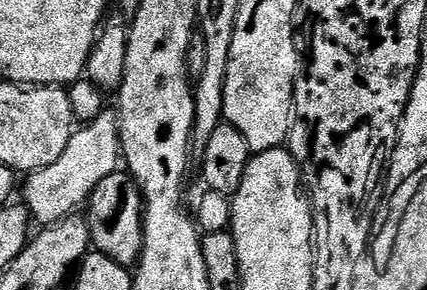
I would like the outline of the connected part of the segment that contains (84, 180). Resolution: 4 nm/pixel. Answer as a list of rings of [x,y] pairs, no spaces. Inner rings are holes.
[[[103,112],[96,120],[79,125],[68,140],[68,148],[48,168],[40,168],[25,179],[26,199],[24,205],[30,211],[33,221],[43,227],[63,222],[75,213],[77,206],[85,207],[90,193],[108,176],[119,173],[122,157],[122,141],[118,138],[118,116],[114,112]]]

